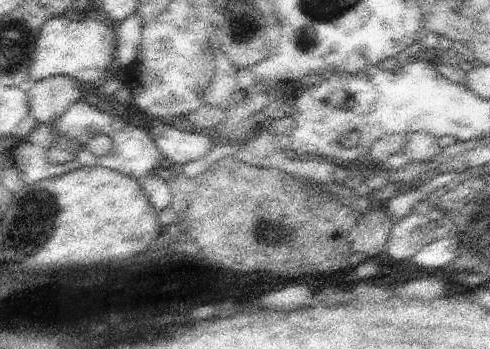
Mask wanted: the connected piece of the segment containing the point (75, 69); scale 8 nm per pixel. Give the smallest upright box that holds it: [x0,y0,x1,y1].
[29,18,115,90]

